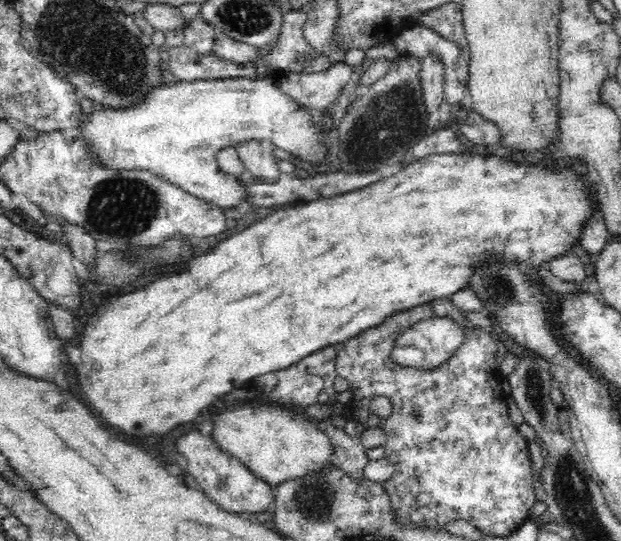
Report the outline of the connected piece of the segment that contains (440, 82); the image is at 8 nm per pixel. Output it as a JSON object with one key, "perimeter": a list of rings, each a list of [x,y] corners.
{"perimeter":[[[430,52],[421,59],[420,84],[428,113],[433,113],[443,101],[445,69],[439,52]]]}

